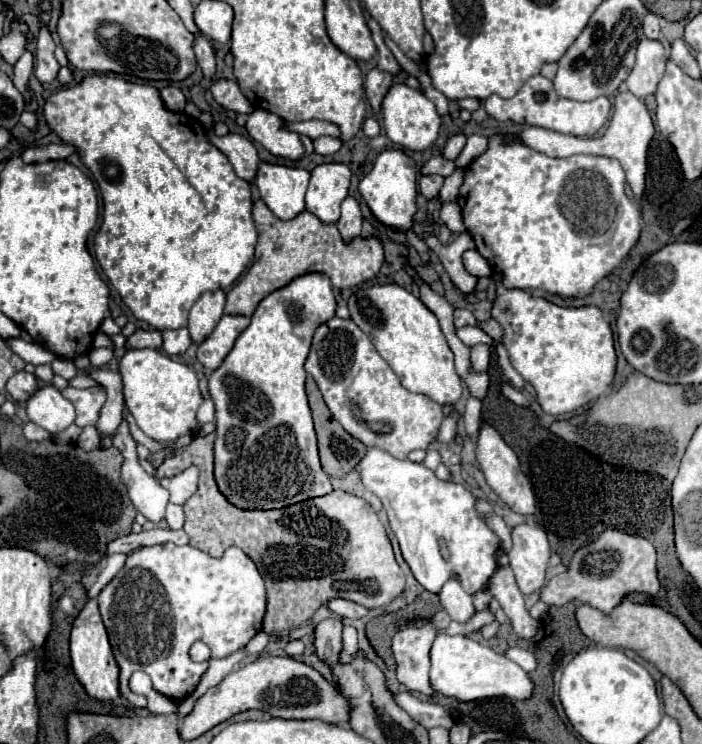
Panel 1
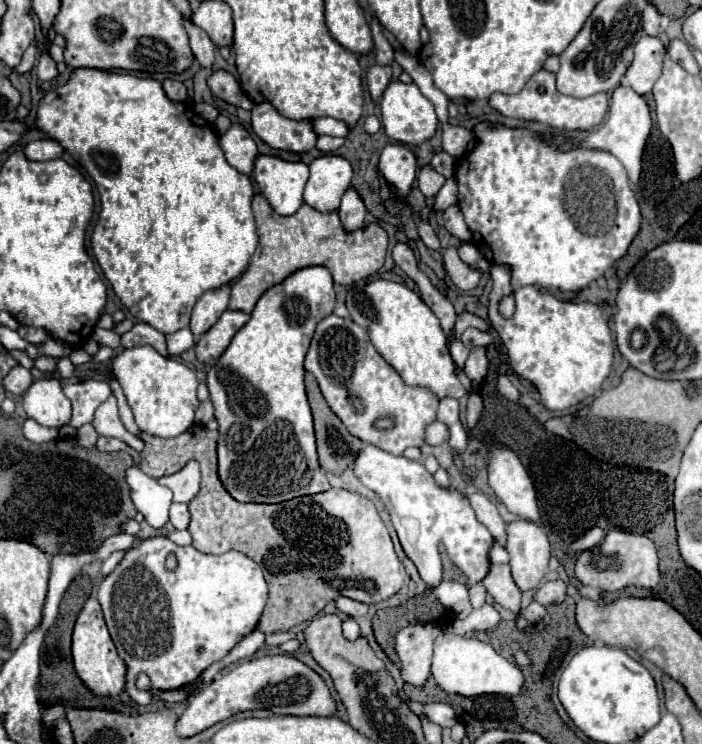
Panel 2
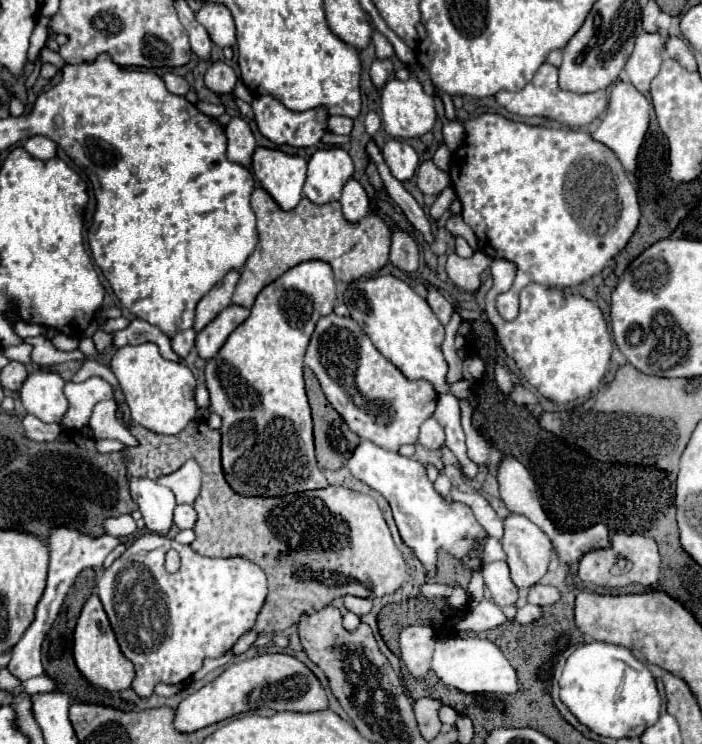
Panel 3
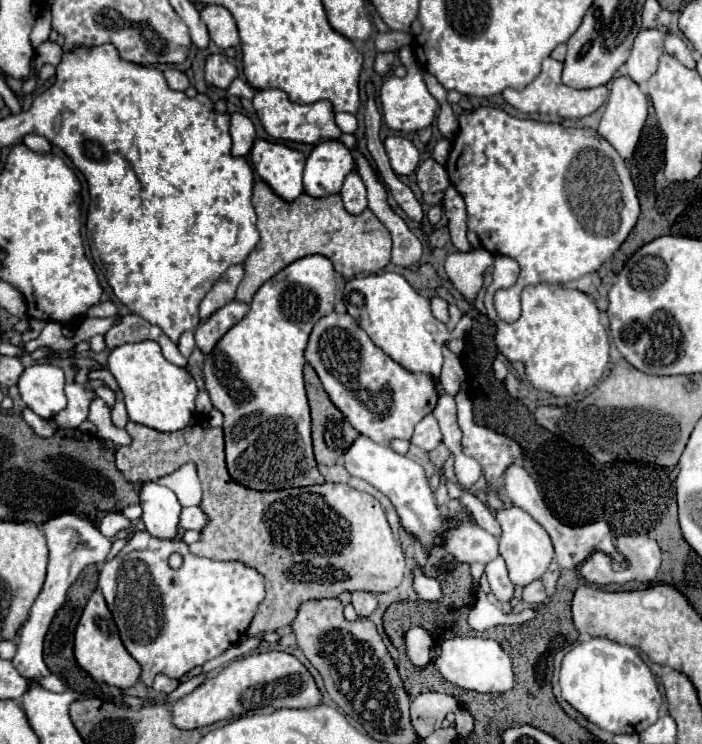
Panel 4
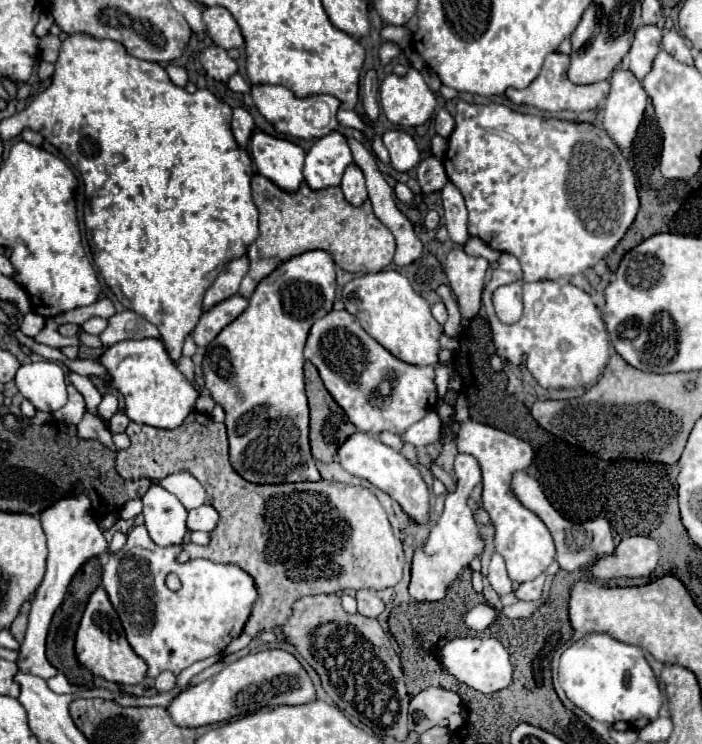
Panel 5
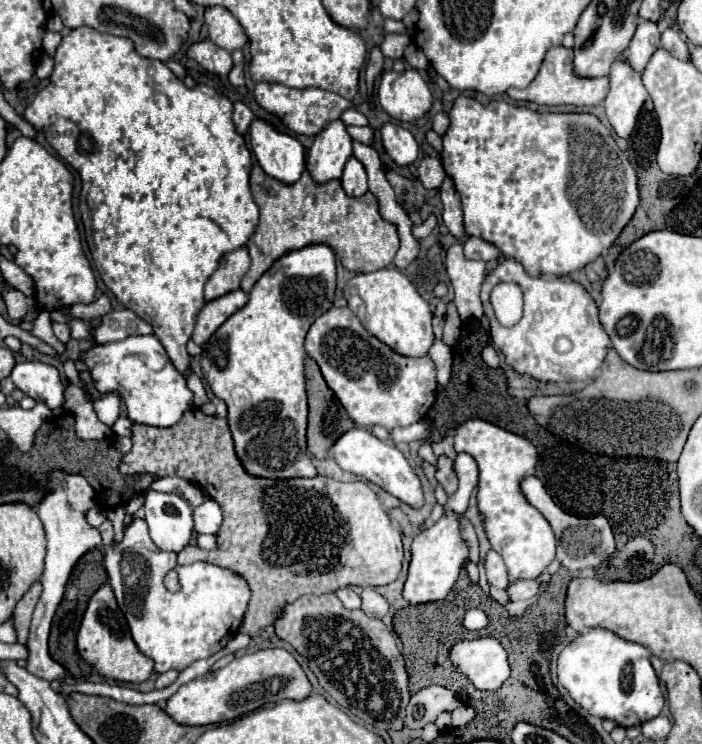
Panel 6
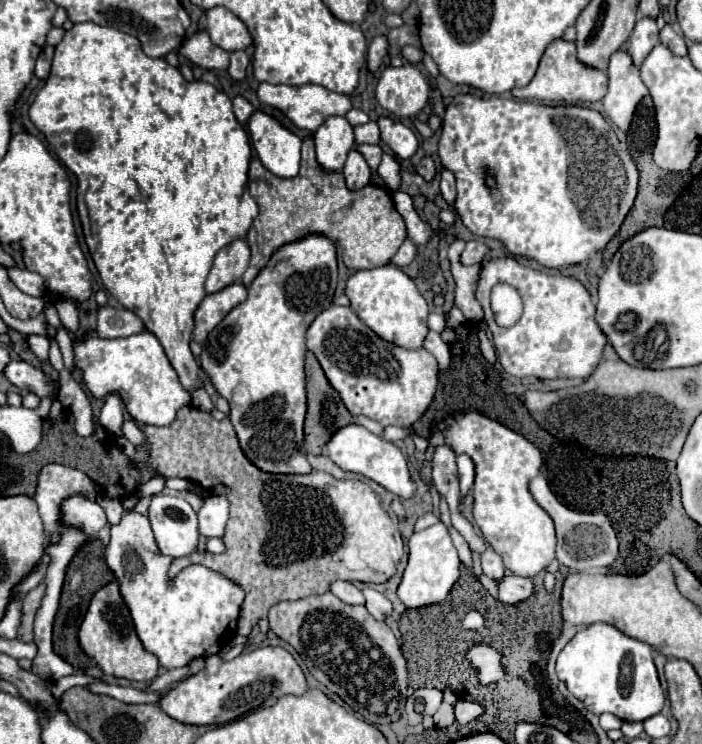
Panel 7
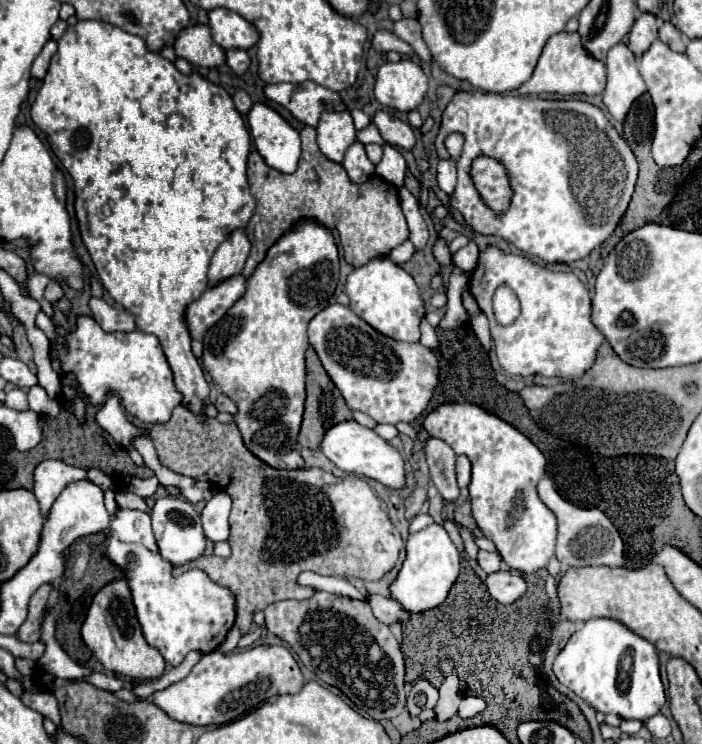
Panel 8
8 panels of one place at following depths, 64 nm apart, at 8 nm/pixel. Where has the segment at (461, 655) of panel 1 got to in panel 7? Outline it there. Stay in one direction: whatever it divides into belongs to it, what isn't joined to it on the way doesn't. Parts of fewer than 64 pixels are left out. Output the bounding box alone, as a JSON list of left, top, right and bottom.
[466,644,504,684]

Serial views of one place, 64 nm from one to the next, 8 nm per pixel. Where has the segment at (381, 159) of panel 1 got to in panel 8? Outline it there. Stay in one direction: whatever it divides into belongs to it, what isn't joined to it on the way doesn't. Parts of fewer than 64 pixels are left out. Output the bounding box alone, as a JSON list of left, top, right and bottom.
[372,110,416,150]

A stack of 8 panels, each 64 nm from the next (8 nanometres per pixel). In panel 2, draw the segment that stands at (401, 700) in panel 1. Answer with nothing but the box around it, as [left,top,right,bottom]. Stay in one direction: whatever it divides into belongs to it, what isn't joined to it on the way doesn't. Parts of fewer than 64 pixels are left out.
[408,702,456,726]

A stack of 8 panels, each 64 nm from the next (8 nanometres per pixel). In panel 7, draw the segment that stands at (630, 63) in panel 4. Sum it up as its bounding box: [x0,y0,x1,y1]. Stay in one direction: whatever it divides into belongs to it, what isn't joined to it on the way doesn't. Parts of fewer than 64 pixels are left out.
[626,16,658,66]

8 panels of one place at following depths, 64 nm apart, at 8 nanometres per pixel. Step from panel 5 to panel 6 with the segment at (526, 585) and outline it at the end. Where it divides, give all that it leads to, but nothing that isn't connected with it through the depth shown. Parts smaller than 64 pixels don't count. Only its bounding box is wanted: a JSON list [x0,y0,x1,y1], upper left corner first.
[506,578,542,602]

